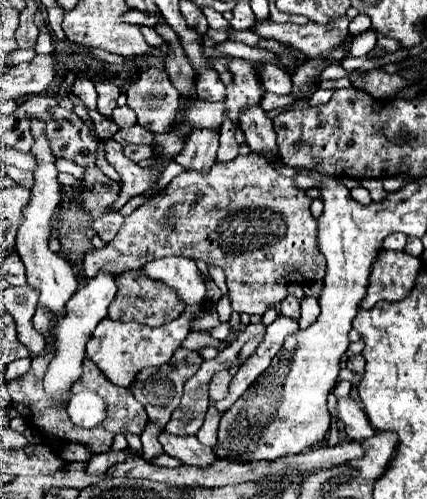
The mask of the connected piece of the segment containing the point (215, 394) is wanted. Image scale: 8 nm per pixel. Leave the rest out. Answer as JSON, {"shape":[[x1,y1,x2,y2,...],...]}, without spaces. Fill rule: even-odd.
{"shape":[[217,372,211,382,209,382,209,398,211,400,223,400,227,396,227,388,229,388,229,372]]}

